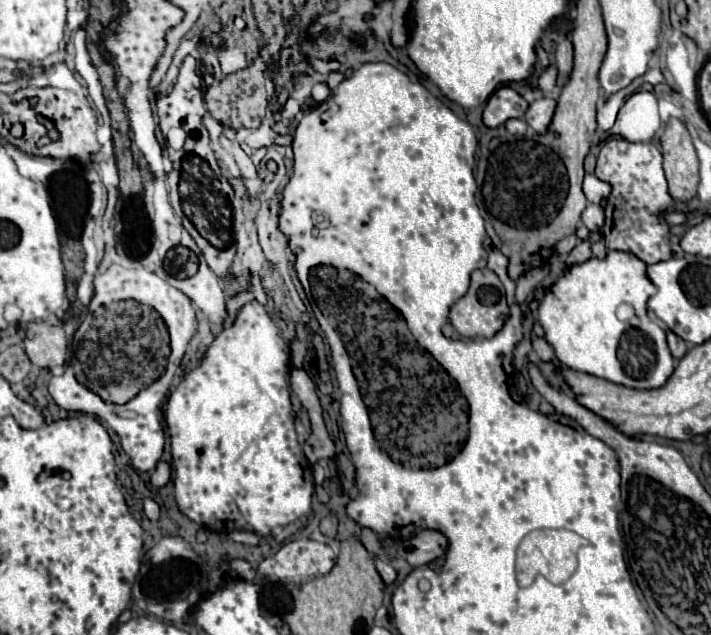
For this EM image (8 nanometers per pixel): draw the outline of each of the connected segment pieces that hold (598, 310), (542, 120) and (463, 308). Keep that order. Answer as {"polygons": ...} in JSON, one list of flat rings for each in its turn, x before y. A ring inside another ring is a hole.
{"polygons":[[[609,250,605,258,589,258,583,264,569,266,557,282,545,292,537,308,537,320,545,330,545,340,555,350,557,360,573,370,605,378,629,388,659,388,675,370,665,330,649,316,647,300,655,292,655,284,647,278,647,264,631,252]],[[539,98,533,104,529,104,525,120,537,134,543,134,551,124,551,118,555,114,555,104,557,102,553,98]],[[479,268,471,274,471,286,469,286,467,294,451,306,449,320,451,320,453,328,465,338,473,338,473,336,491,338,495,332,501,330,501,326,505,322,503,316,507,316,507,314,509,314,509,306,505,300,505,288,503,288,501,280,489,268]]]}

